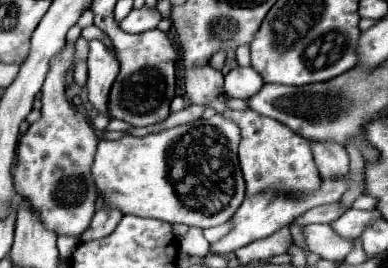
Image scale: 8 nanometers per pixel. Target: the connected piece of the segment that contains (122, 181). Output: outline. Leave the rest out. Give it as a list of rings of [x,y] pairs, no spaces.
[[[216,114],[210,120],[182,124],[144,138],[124,136],[114,142],[100,140],[92,176],[100,194],[104,194],[104,202],[124,214],[212,228],[228,222],[244,200],[238,144],[238,124]]]

